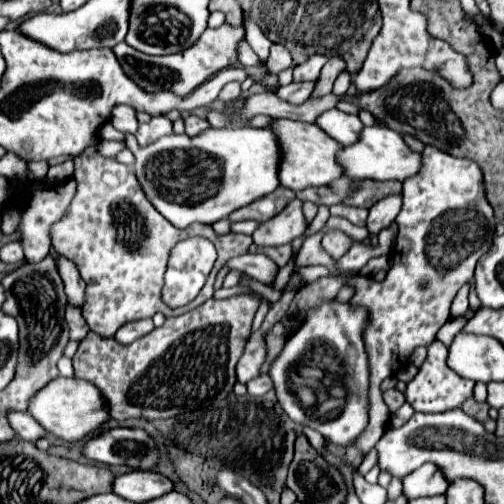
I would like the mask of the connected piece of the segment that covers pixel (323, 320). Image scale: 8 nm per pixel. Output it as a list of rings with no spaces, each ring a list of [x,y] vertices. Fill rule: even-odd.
[[[328,300],[316,312],[308,312],[304,324],[284,344],[282,354],[274,360],[270,376],[282,410],[298,424],[306,424],[318,430],[334,444],[348,446],[368,424],[368,356],[362,342],[368,312],[364,308],[352,308],[348,302],[338,304]]]

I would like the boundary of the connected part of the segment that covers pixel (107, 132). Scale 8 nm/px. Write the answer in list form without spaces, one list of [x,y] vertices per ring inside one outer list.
[[[106,122],[102,128],[100,128],[100,138],[102,140],[118,140],[118,142],[124,142],[126,144],[126,136],[122,132],[118,132],[110,122]]]

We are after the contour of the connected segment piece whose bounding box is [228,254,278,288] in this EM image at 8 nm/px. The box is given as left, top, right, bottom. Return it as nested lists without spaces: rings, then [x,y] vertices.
[[[244,254],[244,256],[232,258],[228,262],[228,266],[246,272],[250,278],[254,278],[254,280],[270,286],[270,288],[274,284],[276,274],[278,274],[278,266],[264,254]]]

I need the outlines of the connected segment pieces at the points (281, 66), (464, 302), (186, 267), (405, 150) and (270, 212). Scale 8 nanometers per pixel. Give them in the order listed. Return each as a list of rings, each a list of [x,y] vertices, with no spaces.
[[[272,44],[272,50],[270,50],[270,56],[268,56],[268,62],[266,62],[266,68],[272,72],[272,74],[278,74],[286,68],[292,68],[292,58],[290,58],[290,52],[280,46],[280,44]]]
[[[466,284],[466,286],[460,288],[460,292],[456,294],[456,298],[454,298],[454,302],[452,302],[452,318],[458,318],[458,316],[462,316],[462,314],[468,310],[468,290],[470,290],[470,286]]]
[[[186,238],[182,240],[170,254],[170,262],[168,262],[168,270],[166,270],[166,278],[164,278],[164,286],[162,286],[162,300],[168,308],[180,308],[186,306],[188,302],[192,302],[198,292],[202,290],[202,286],[206,284],[206,278],[212,270],[216,262],[216,248],[210,240],[206,238]]]
[[[374,126],[374,128],[362,128],[356,144],[344,146],[336,162],[344,168],[344,176],[352,180],[406,180],[408,176],[414,176],[420,170],[420,154],[412,152],[402,136],[390,128]]]
[[[280,186],[280,188],[276,188],[276,192],[272,192],[268,196],[262,196],[260,200],[254,200],[252,204],[248,204],[248,206],[232,212],[230,220],[232,222],[238,222],[238,220],[256,220],[256,222],[262,224],[262,222],[270,220],[272,216],[280,214],[286,208],[286,204],[290,200],[294,200],[294,198],[296,198],[296,194],[290,188],[282,188]]]

